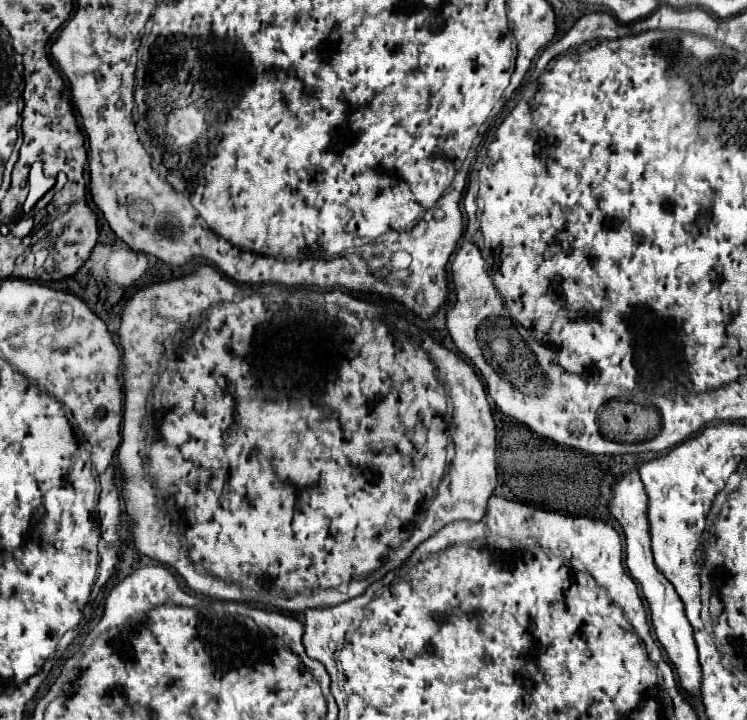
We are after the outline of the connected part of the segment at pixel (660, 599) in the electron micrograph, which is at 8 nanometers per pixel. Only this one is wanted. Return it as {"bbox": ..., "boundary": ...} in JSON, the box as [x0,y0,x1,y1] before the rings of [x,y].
{"bbox":[610,471,702,695],"boundary":[[[632,471],[632,473],[624,475],[614,485],[614,501],[610,503],[610,511],[624,527],[624,535],[626,535],[626,567],[628,567],[630,575],[640,583],[644,599],[648,601],[654,633],[656,633],[658,641],[662,643],[664,651],[668,653],[672,665],[676,667],[682,687],[688,693],[696,695],[700,691],[700,677],[702,677],[700,675],[698,653],[696,653],[696,643],[694,643],[694,637],[692,637],[690,623],[684,617],[684,605],[682,605],[680,597],[676,595],[670,581],[662,575],[662,571],[658,571],[658,567],[656,567],[656,563],[652,559],[650,523],[648,523],[648,513],[646,513],[648,511],[648,495],[644,491],[644,485],[640,481],[638,471]]]}

